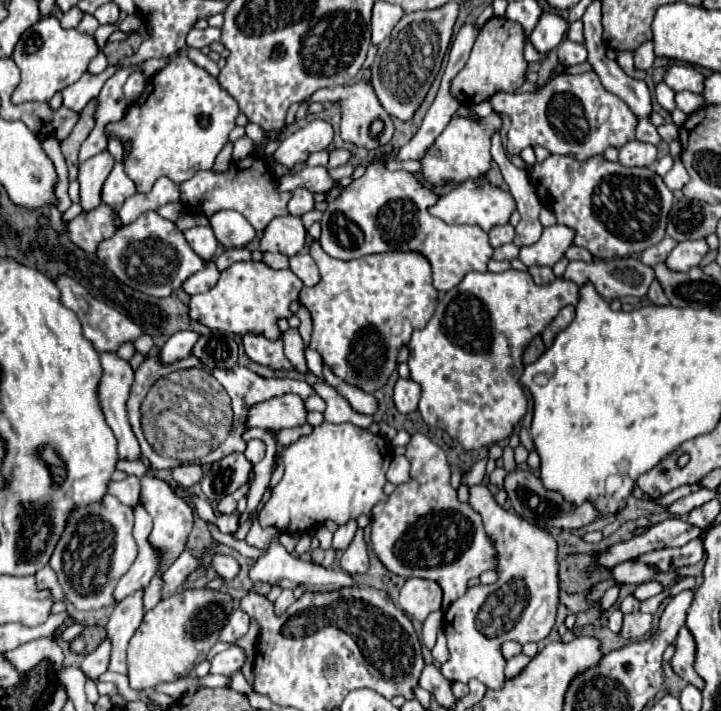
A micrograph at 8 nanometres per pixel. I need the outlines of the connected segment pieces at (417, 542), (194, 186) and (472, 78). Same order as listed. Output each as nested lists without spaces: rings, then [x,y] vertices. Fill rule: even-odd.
[[[416,432],[416,434],[412,434],[412,438],[410,438],[410,442],[408,442],[408,446],[406,446],[406,458],[408,458],[408,462],[410,462],[410,476],[412,476],[412,480],[410,480],[408,484],[396,486],[396,490],[388,496],[386,502],[378,502],[378,504],[374,506],[374,512],[372,512],[372,514],[374,514],[374,516],[372,516],[372,546],[374,546],[376,556],[384,562],[384,566],[386,566],[390,572],[394,572],[394,574],[398,574],[398,576],[402,576],[402,578],[418,576],[418,578],[428,578],[428,580],[438,582],[438,584],[442,586],[442,592],[444,592],[444,610],[446,610],[446,608],[450,606],[450,602],[454,602],[456,598],[464,596],[466,584],[468,584],[470,578],[478,578],[478,576],[480,576],[482,572],[486,572],[486,570],[498,570],[498,552],[496,552],[496,546],[494,546],[492,538],[484,532],[482,518],[478,516],[478,512],[474,512],[474,510],[470,508],[470,504],[458,502],[456,490],[450,486],[450,468],[448,468],[444,450],[442,450],[440,446],[436,446],[436,444],[434,444],[430,438],[426,438],[424,434],[418,434],[418,432]]]
[[[248,156],[240,162],[234,162],[228,172],[214,174],[212,170],[206,172],[196,172],[190,180],[180,184],[182,188],[182,204],[188,210],[198,210],[206,216],[218,212],[218,210],[236,210],[240,212],[256,232],[262,232],[266,224],[272,218],[286,216],[289,214],[286,204],[290,200],[290,192],[276,192],[274,190],[274,180],[270,168],[266,168],[266,162],[260,156]]]
[[[498,16],[490,18],[480,30],[466,66],[452,80],[452,94],[456,96],[456,100],[464,106],[470,106],[470,104],[484,102],[496,92],[514,92],[516,88],[520,88],[526,80],[524,74],[528,66],[528,62],[524,60],[526,42],[528,36],[524,34],[524,28],[518,22],[512,22],[508,18],[498,18]]]

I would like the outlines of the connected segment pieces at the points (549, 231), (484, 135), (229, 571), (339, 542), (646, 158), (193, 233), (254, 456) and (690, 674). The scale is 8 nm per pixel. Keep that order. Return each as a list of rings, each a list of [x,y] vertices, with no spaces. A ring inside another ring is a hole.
[[[562,224],[544,228],[542,238],[536,244],[520,248],[520,260],[526,266],[554,266],[560,258],[564,258],[572,242],[574,242],[572,228]]]
[[[492,112],[486,118],[470,120],[470,118],[452,118],[444,132],[436,138],[432,148],[422,158],[422,176],[432,188],[440,188],[442,180],[456,180],[464,182],[468,178],[484,176],[490,168],[490,138],[492,134],[502,130],[502,118],[498,112]]]
[[[212,554],[212,568],[224,578],[224,580],[232,580],[236,574],[238,574],[238,570],[240,570],[240,566],[238,566],[238,562],[232,558],[232,556],[226,556],[226,554]]]
[[[352,520],[350,524],[340,526],[340,528],[334,532],[334,544],[332,544],[332,548],[334,548],[334,550],[346,550],[348,544],[352,542],[356,530],[358,530],[358,524],[356,524],[354,520]]]
[[[630,140],[620,148],[620,164],[652,166],[656,162],[656,146],[640,140]]]
[[[194,226],[190,230],[184,232],[188,244],[192,246],[192,250],[202,256],[204,260],[212,260],[214,254],[216,254],[216,248],[218,248],[218,240],[212,232],[210,226]]]
[[[250,440],[248,446],[246,446],[246,450],[244,450],[244,456],[252,464],[258,464],[264,458],[264,452],[266,452],[266,444],[262,440]]]
[[[682,628],[676,638],[676,652],[670,660],[672,670],[684,678],[688,684],[702,690],[702,678],[694,672],[694,638],[690,636],[688,628]]]

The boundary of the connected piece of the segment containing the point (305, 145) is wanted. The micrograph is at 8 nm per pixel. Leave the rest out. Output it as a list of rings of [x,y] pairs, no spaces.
[[[312,120],[294,134],[280,140],[280,146],[274,152],[274,158],[284,164],[296,164],[300,160],[308,160],[310,154],[326,150],[334,140],[332,126],[324,120]]]

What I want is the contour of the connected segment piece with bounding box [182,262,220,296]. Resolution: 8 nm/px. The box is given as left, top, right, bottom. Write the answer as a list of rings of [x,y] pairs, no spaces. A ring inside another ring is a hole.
[[[210,262],[204,270],[192,274],[192,276],[182,284],[182,290],[184,290],[188,296],[194,296],[194,294],[198,294],[198,292],[206,292],[206,290],[210,290],[210,288],[218,282],[218,276],[220,276],[220,272],[216,270],[216,264]]]

